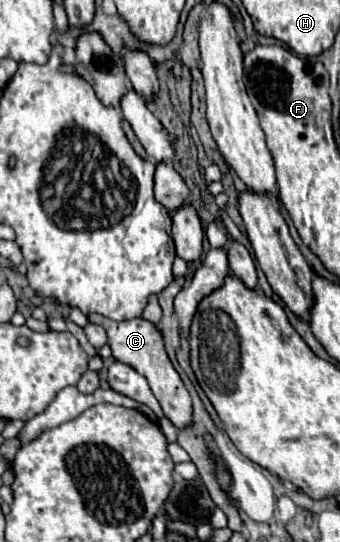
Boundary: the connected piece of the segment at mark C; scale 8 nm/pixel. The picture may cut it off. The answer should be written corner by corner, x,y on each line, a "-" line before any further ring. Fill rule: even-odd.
90,315
88,319
106,329
108,343
112,347
114,359
132,365
140,375
144,375
148,379
152,393
156,395
158,403
164,409
164,415
174,423
174,427
176,429
192,427
192,399
190,399
190,393
186,391
180,375
172,367
158,329
150,321
144,321
142,317
128,319
128,321
112,321
112,319
106,319
102,315

